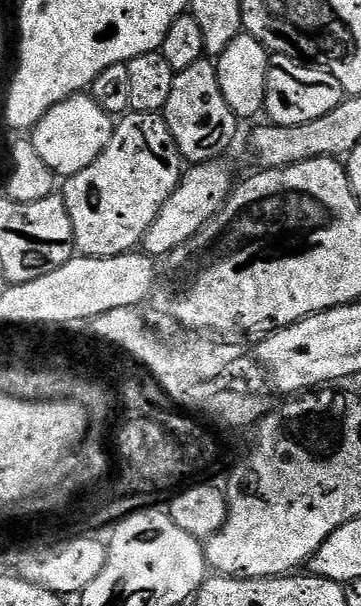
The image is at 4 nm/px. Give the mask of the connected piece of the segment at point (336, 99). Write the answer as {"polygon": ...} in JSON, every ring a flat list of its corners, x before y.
{"polygon":[[271,55,268,62,268,82,266,83,264,105,264,116,269,123,280,126,300,126,300,122,312,122,312,118,324,118,324,114,336,110,336,106,340,106,343,99,344,93,340,82,336,82,336,78,332,78,332,74,301,60,293,60,290,56]]}

